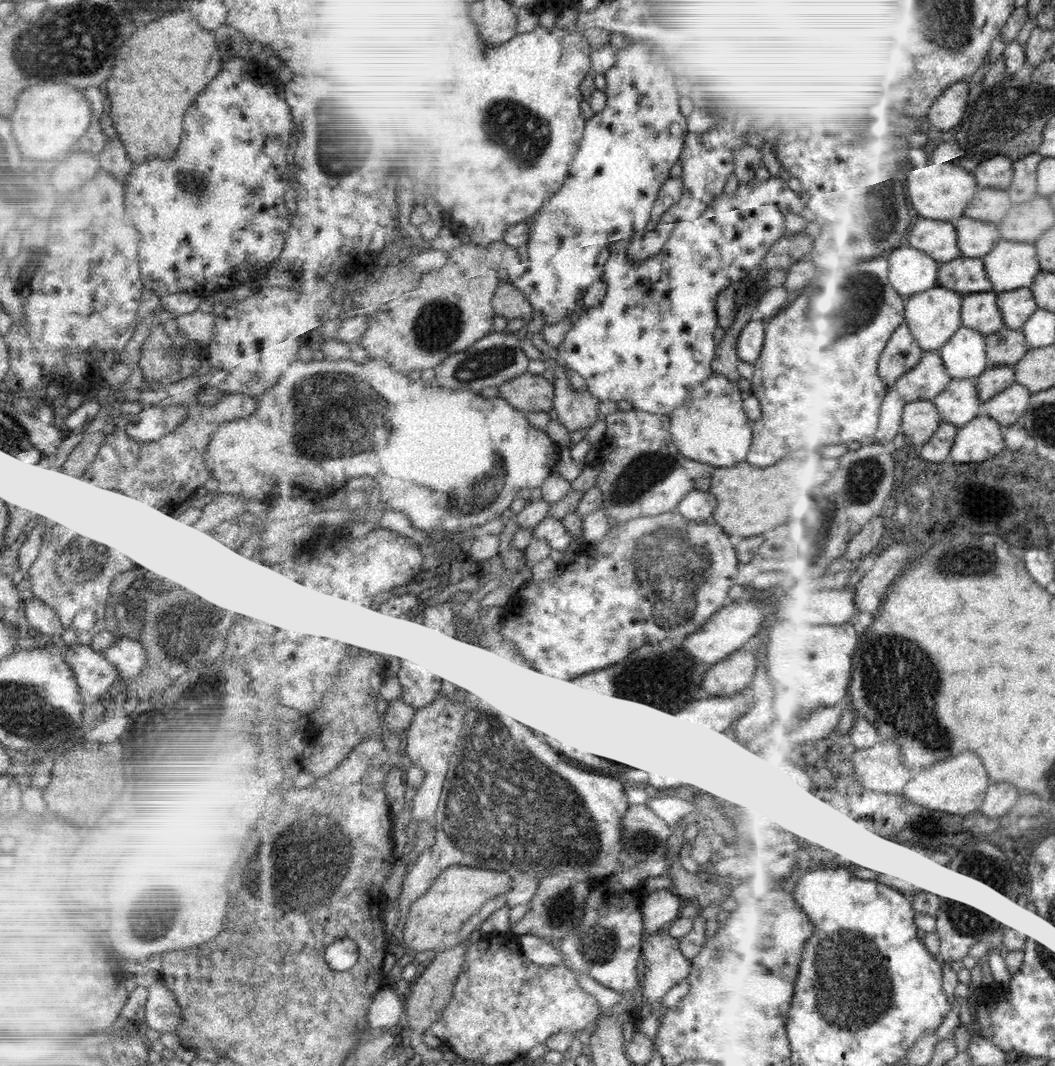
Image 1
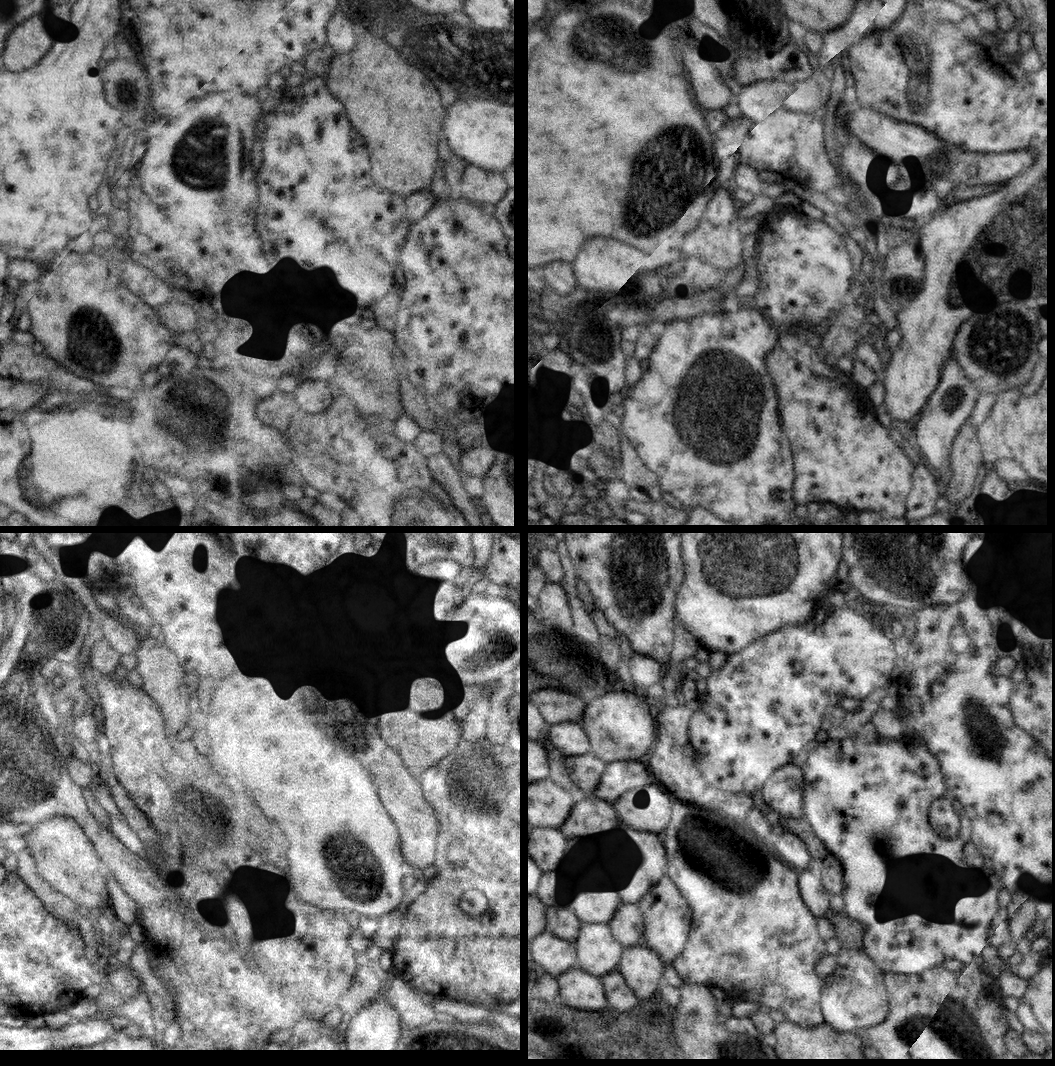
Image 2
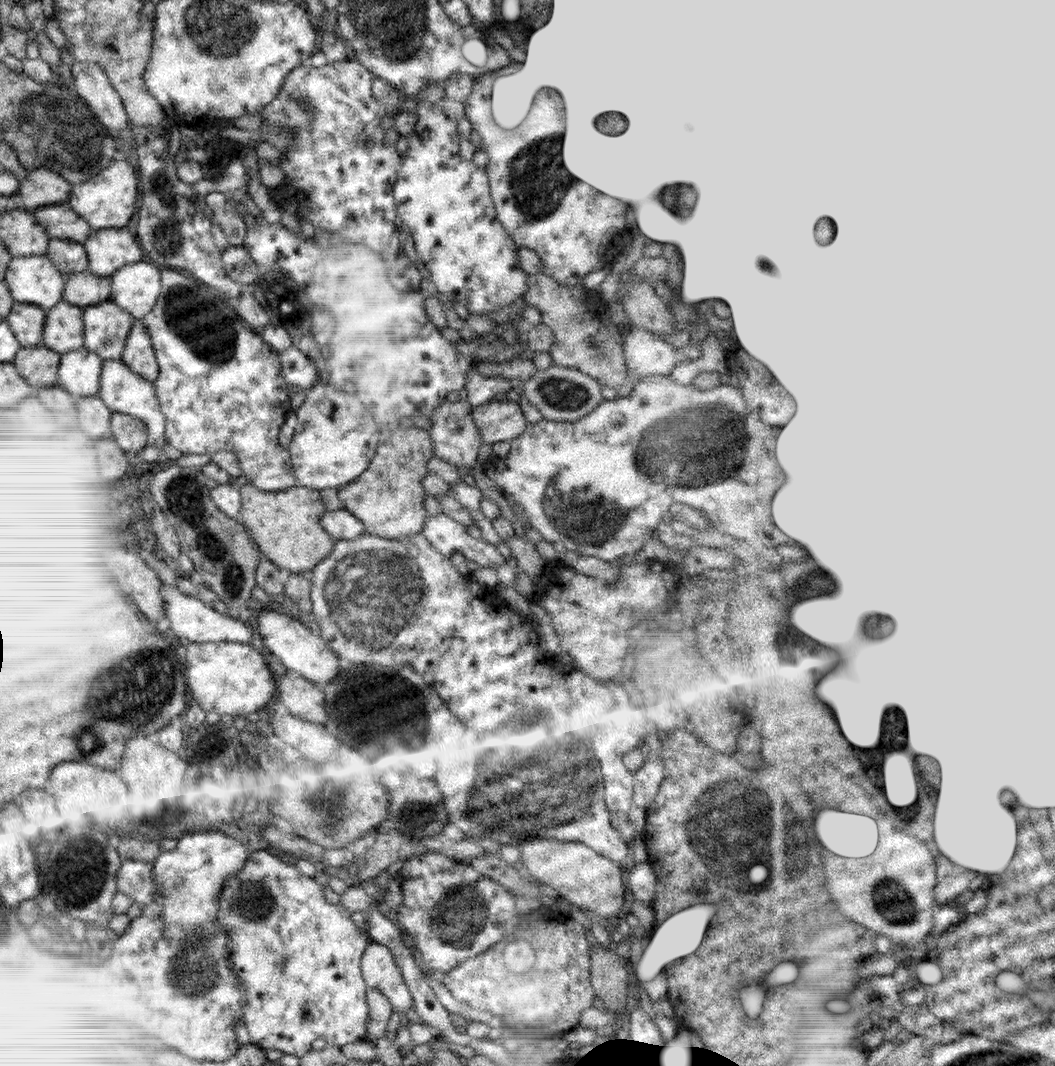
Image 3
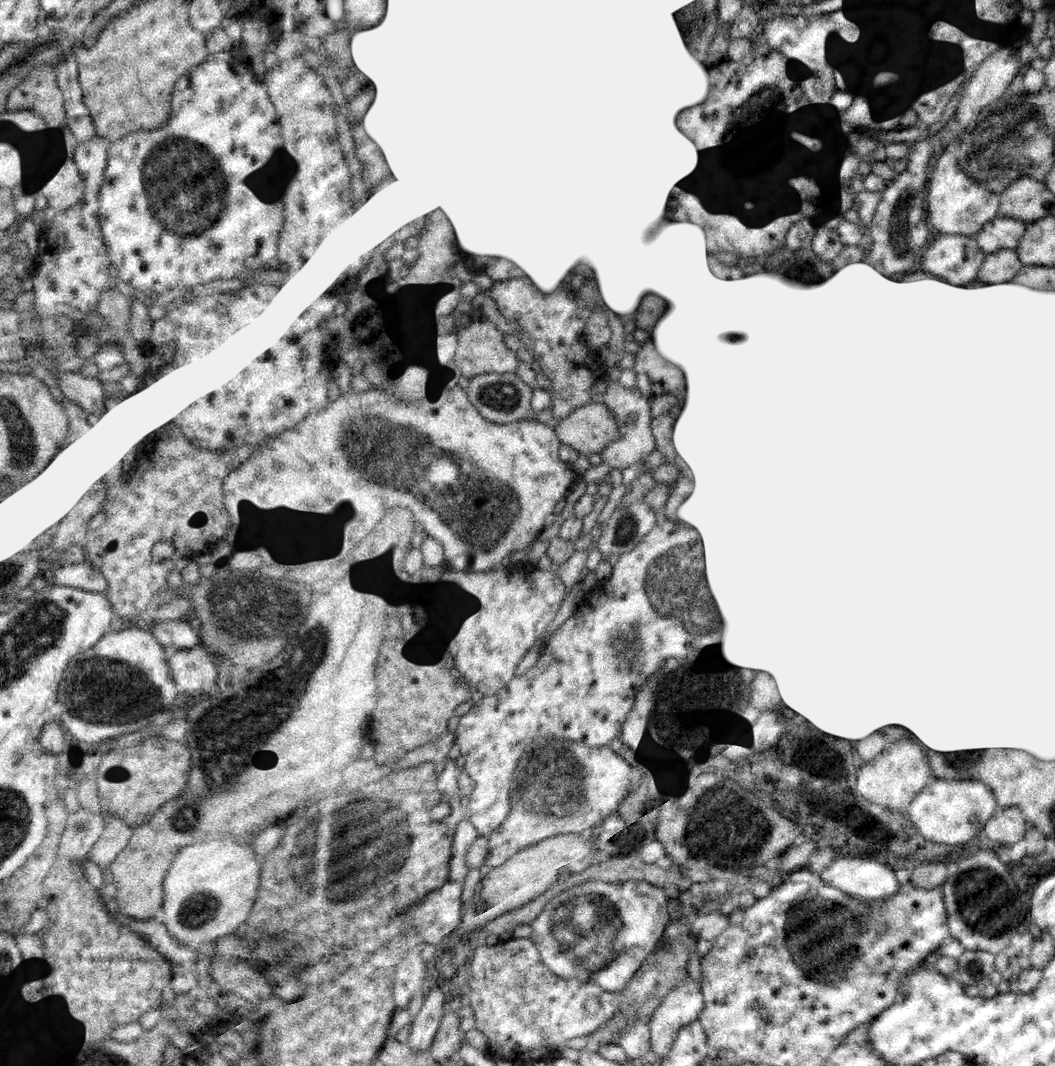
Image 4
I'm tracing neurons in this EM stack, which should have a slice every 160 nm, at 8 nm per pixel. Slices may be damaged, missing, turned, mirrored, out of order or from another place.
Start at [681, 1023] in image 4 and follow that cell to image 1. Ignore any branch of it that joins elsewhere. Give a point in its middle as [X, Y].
[665, 966]

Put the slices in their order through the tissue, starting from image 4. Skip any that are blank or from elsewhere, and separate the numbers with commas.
4, 3, 1, 2

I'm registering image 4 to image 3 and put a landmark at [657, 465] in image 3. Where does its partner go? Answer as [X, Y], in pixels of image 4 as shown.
[416, 469]

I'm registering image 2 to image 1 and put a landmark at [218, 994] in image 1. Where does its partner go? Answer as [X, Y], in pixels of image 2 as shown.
[290, 950]

